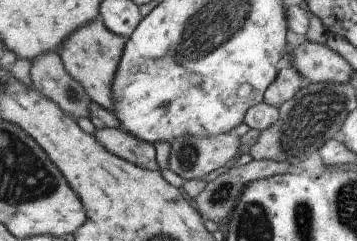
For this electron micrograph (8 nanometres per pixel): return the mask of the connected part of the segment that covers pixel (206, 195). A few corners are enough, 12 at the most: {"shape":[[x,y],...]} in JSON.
{"shape":[[252,159],[216,176],[192,200],[201,220],[221,220],[245,184],[285,173],[287,162]]}

